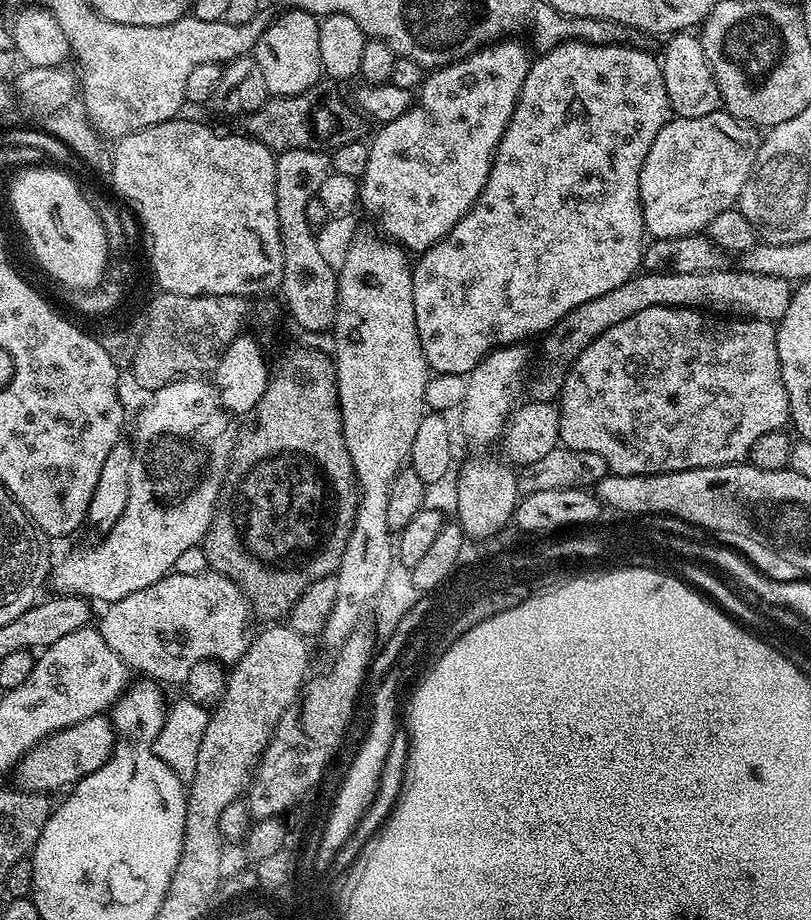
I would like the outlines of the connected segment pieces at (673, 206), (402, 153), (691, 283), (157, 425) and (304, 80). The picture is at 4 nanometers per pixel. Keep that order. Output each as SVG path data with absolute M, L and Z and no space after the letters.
M726 110L706 114L706 118L669 119L668 123L662 126L662 130L658 130L658 138L654 138L654 146L650 146L650 154L646 154L646 162L640 171L640 205L644 211L644 227L647 235L657 240L674 239L680 236L691 236L707 229L715 216L722 214L722 210L733 207L739 201L740 192L744 189L744 181L752 173L761 139L761 133L753 125L745 124L738 117L731 116Z
M501 38L491 44L484 45L477 52L471 52L464 60L459 60L453 64L445 64L443 68L429 71L424 77L423 84L420 85L415 93L412 108L406 114L402 114L402 118L394 118L389 124L383 125L379 129L380 133L373 140L370 140L370 162L366 162L366 170L359 181L359 207L361 209L365 208L368 212L380 212L381 230L379 229L379 231L387 239L399 244L401 248L409 253L422 254L427 248L433 248L443 236L450 234L450 230L454 225L471 210L472 203L480 197L486 184L486 178L492 169L492 157L496 147L500 144L500 139L510 122L510 118L514 114L514 106L518 102L520 87L526 78L529 68L532 66L533 57L531 55L528 56L527 50L516 40L519 39Z
M743 270L708 271L700 273L656 273L641 271L625 284L570 310L559 324L547 333L548 372L536 380L536 396L541 400L555 401L564 386L564 377L572 363L610 326L626 322L630 314L650 310L650 306L667 308L695 308L708 314L727 314L732 318L771 320L779 322L792 301L793 285L770 274L754 274Z
M177 378L171 384L167 384L164 388L151 393L149 400L152 401L141 410L140 417L136 420L136 433L130 436L132 461L130 462L130 494L126 498L126 508L118 520L114 522L112 529L103 533L101 540L104 541L101 544L96 544L93 548L80 548L77 552L70 553L61 564L53 563L51 565L50 584L56 587L55 591L57 593L65 596L82 596L92 602L97 602L96 600L104 600L103 602L121 600L169 575L173 571L178 556L203 541L208 528L212 524L212 518L218 511L218 505L221 503L220 487L224 484L224 471L228 468L228 460L230 464L230 461L233 459L234 449L238 444L237 437L235 435L232 437L232 424L228 421L230 416L224 405L220 403L217 389L209 381L208 385L204 380L207 379Z
M288 8L273 19L272 25L258 38L254 58L266 78L272 96L293 96L321 83L322 69L318 54L320 20L301 8Z

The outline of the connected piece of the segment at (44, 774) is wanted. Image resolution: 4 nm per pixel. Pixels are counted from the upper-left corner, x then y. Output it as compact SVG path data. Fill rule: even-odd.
M107 715L91 716L69 728L63 728L35 744L14 767L15 787L23 792L51 794L59 788L71 789L109 763L112 747L118 743L116 729Z

